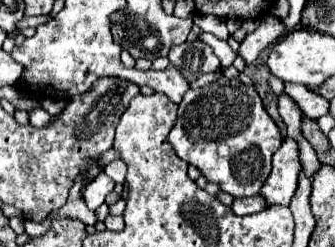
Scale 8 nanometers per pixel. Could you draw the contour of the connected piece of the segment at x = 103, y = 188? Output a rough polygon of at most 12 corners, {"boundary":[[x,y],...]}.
{"boundary":[[105,173],[83,191],[91,211],[103,205],[113,183]]}

